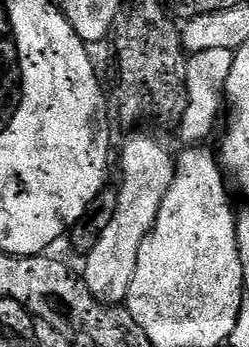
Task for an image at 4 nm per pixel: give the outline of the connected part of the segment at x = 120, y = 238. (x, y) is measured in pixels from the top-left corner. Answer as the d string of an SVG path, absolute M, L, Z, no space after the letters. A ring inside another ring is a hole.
M136 131L134 134L136 136L131 136L128 138L127 141L123 144L123 157L119 160L119 168L123 171L123 181L120 184L117 184L117 191L119 193L119 197L117 198L117 210L113 214L113 222L109 222L109 227L106 228L105 234L101 234L101 239L97 241L97 246L93 246L93 250L91 252L86 253L85 259L87 260L83 264L83 269L81 269L81 275L83 280L89 286L89 290L92 292L93 295L96 296L100 302L103 304L114 304L116 306L122 305L124 301L127 299L127 295L129 294L129 286L133 282L133 274L137 270L137 254L141 250L141 242L145 242L145 238L149 233L151 233L152 226L157 222L157 214L161 210L161 202L165 198L165 194L169 190L169 186L173 178L175 177L175 162L176 157L173 155L171 156L171 148L169 145L166 144L165 141L162 140L159 136L154 136L151 132L139 132Z

